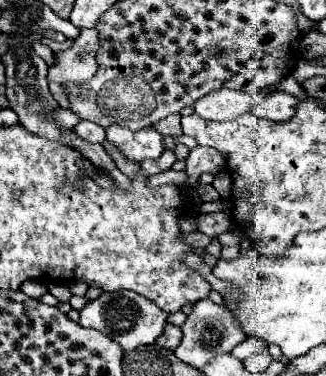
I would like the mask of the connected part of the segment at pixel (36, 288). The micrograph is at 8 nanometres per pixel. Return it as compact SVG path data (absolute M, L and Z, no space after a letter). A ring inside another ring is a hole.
M27 281L25 285L21 285L21 291L33 299L41 299L47 293L47 287L41 281Z

